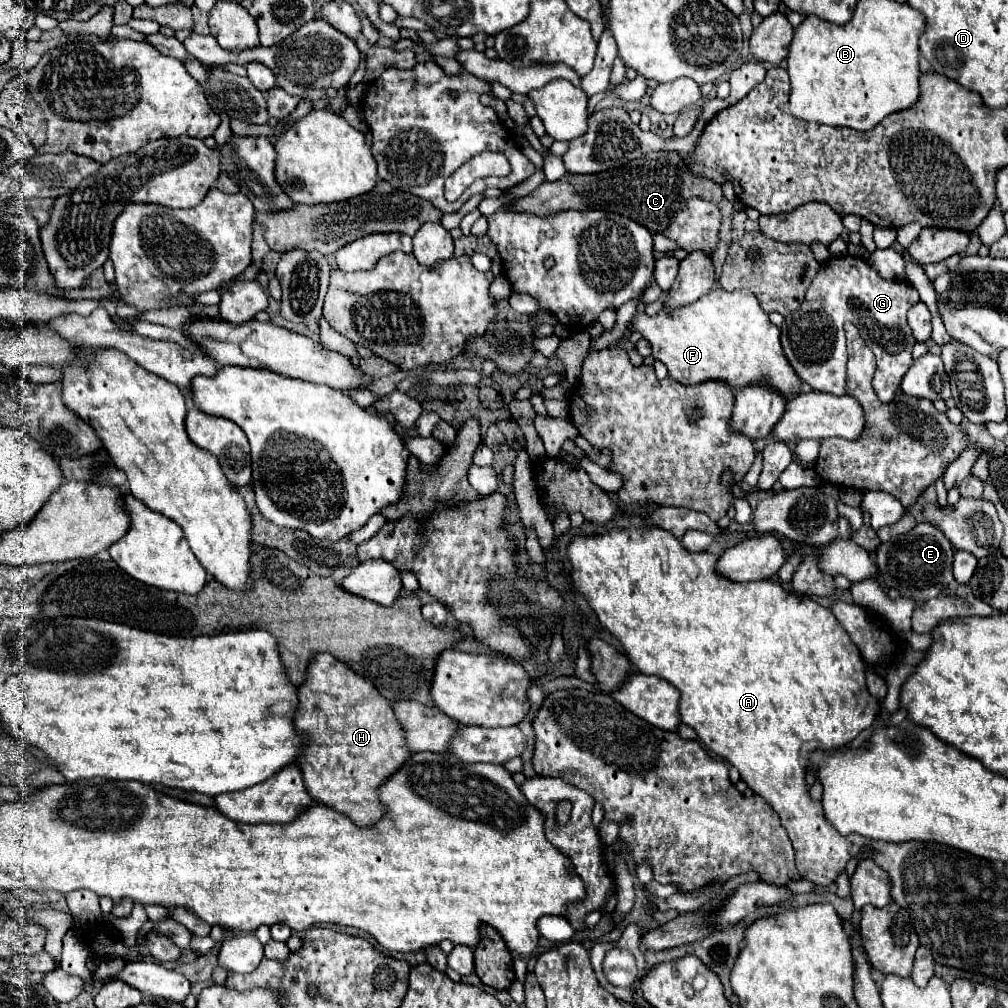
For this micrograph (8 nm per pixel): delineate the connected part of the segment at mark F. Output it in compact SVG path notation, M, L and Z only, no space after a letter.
M712 289L696 303L678 307L666 315L660 311L656 317L636 313L632 331L640 331L652 345L654 359L668 367L668 373L682 385L698 385L706 381L722 381L730 387L768 385L774 387L786 401L800 395L802 379L786 361L780 345L780 329L770 323L768 315L758 305L750 291L724 291Z

